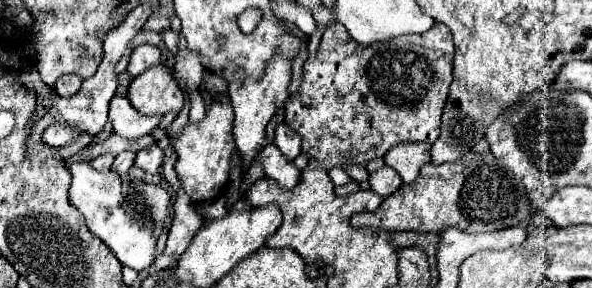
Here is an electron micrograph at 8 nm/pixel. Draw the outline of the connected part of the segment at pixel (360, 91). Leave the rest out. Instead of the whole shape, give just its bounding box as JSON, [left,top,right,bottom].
[284,23,453,169]

